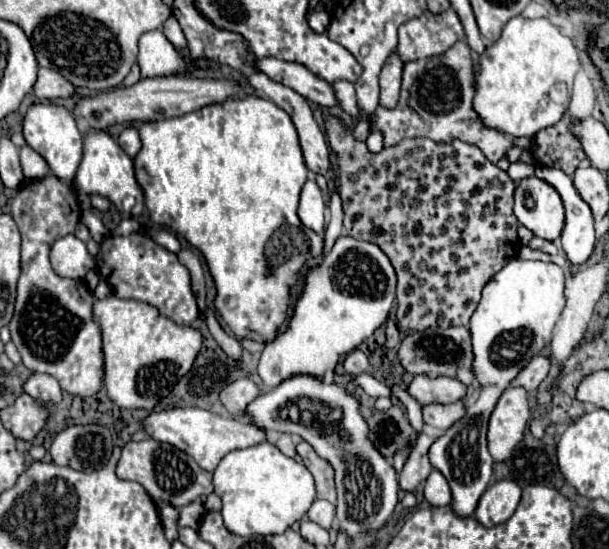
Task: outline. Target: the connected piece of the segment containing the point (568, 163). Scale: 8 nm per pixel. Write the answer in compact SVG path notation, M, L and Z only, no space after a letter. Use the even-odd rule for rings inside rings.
M563 115L559 123L549 129L541 129L535 135L533 157L537 165L559 167L567 175L573 175L579 161L585 159L585 153L581 151L581 143L577 143L569 131L571 121L573 119L569 115Z

